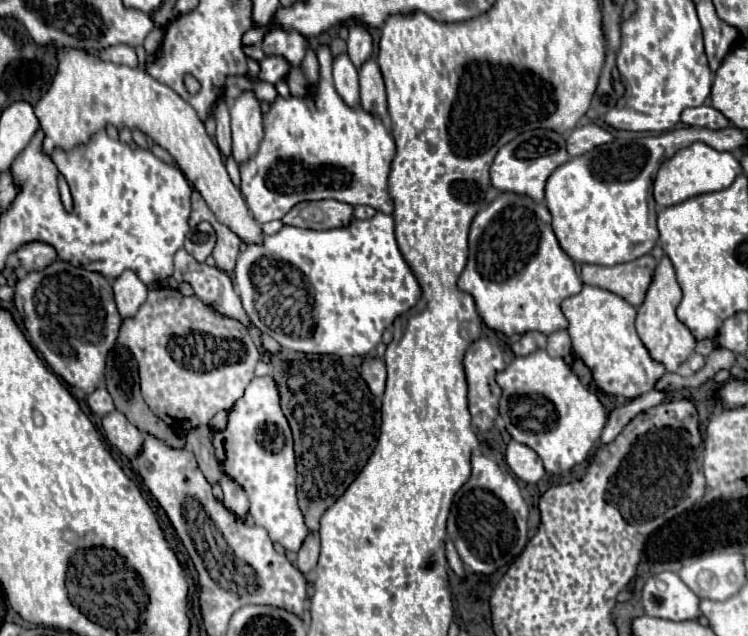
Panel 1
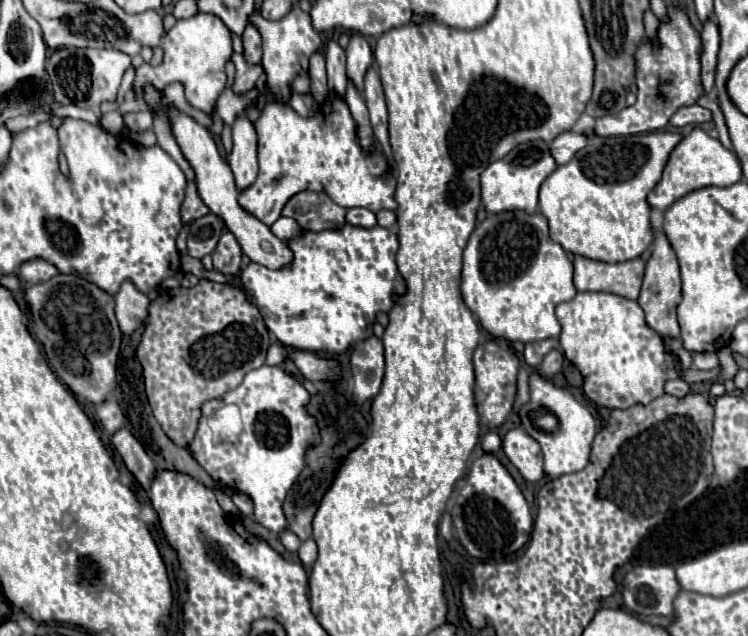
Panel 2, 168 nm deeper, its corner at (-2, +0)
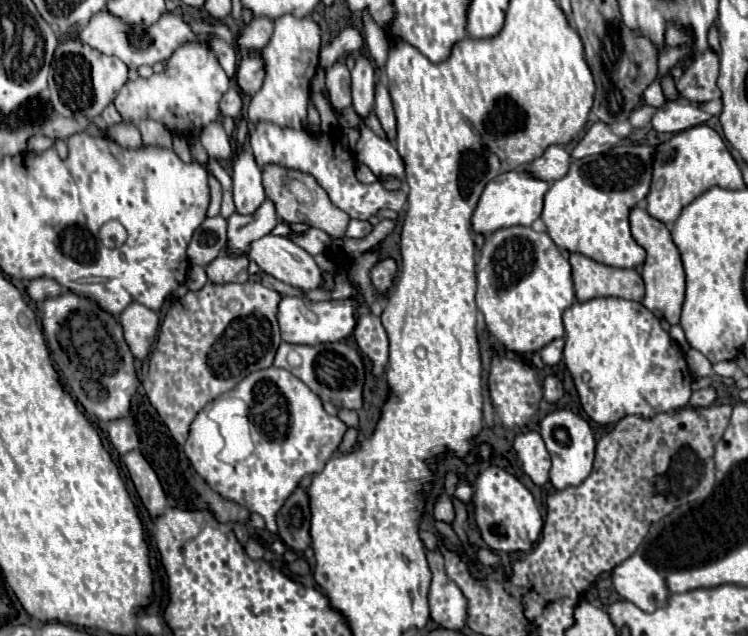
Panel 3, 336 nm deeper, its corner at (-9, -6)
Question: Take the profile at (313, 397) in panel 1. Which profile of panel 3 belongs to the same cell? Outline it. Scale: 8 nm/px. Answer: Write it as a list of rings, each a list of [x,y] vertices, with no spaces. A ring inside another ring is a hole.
[[[296,488],[280,508],[278,536],[294,550],[306,550],[310,546],[310,496],[306,488]]]

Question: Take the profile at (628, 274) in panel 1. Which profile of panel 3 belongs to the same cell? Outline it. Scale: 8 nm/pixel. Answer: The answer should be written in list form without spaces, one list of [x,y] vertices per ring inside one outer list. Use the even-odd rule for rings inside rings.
[[[570,254],[576,298],[580,302],[598,296],[618,296],[634,302],[644,300],[644,280],[636,270],[612,268],[582,254]]]

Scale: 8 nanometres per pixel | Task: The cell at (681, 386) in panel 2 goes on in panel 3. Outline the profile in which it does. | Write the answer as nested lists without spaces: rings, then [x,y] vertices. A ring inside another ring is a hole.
[[[714,388],[696,390],[696,392],[692,392],[692,396],[690,396],[690,406],[692,406],[692,408],[698,408],[698,406],[710,406],[710,404],[714,402],[714,398],[716,398]]]

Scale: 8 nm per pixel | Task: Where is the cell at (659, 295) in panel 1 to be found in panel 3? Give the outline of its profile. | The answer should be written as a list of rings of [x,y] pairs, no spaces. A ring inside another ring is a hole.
[[[636,206],[630,212],[630,230],[634,240],[646,250],[646,262],[642,270],[642,278],[646,284],[646,296],[644,306],[652,310],[660,320],[668,320],[668,324],[680,324],[680,310],[684,304],[684,292],[686,292],[686,276],[680,260],[680,252],[676,244],[672,242],[670,230],[656,218],[652,218],[644,208]]]

